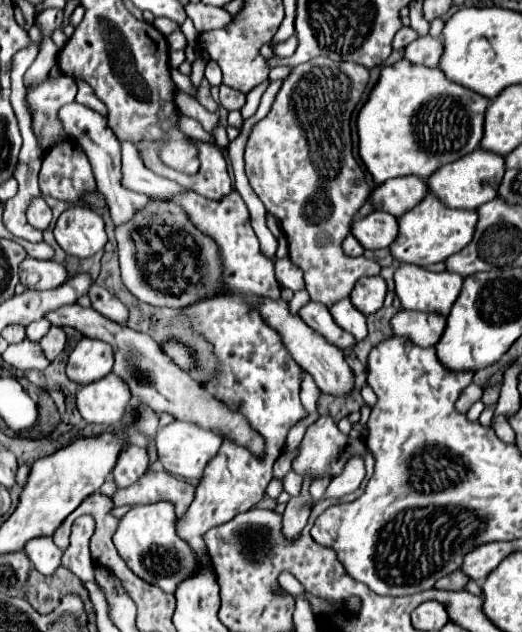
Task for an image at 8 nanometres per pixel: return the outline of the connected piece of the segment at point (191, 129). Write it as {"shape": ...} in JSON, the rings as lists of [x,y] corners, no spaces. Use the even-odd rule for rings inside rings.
{"shape":[[[181,115],[181,121],[179,121],[179,123],[181,123],[181,131],[183,131],[185,135],[189,135],[189,137],[193,137],[193,139],[199,137],[199,141],[205,141],[205,143],[209,143],[209,145],[213,145],[213,147],[219,147],[217,141],[213,139],[213,135],[207,133],[207,131],[201,127],[199,121]]]}

